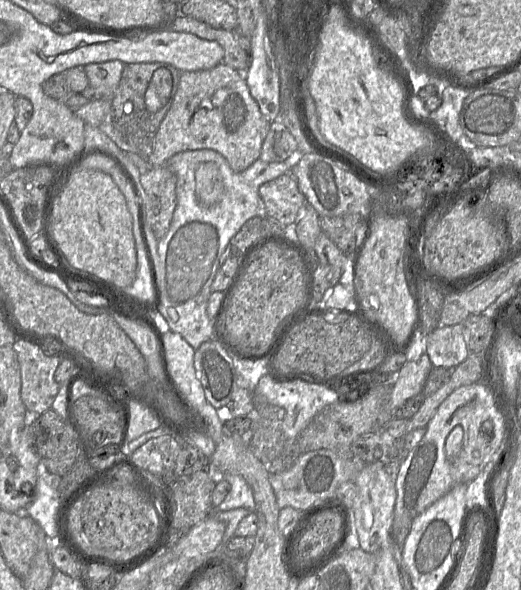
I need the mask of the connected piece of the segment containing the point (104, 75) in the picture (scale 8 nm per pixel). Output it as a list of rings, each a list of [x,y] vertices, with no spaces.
[[[119,60],[89,63],[84,66],[89,85],[101,92],[101,98],[111,99],[111,106],[124,66],[125,63]]]

